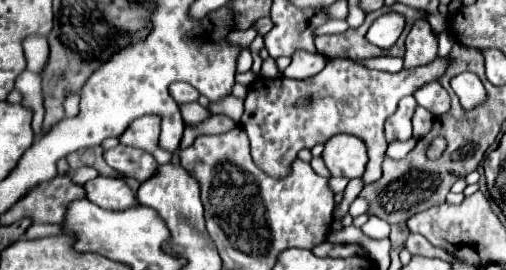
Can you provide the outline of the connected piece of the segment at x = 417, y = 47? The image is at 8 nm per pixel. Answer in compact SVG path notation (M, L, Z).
M417 20L405 41L404 68L416 68L432 62L438 56L438 36L428 20Z

